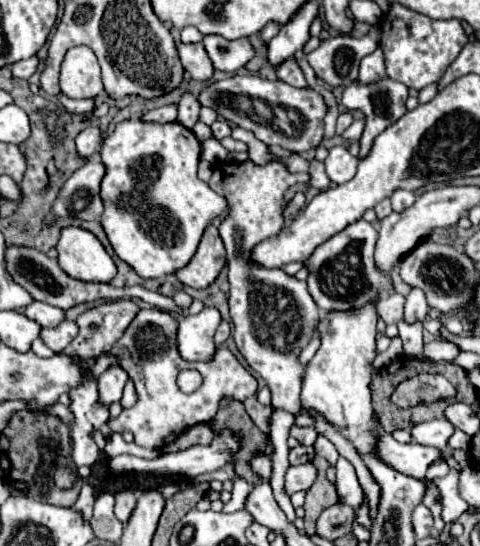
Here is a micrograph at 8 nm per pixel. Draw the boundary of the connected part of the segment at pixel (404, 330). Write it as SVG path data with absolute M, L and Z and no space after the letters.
M403 320L397 324L399 336L404 344L404 352L418 360L428 360L422 352L422 324L408 326Z

